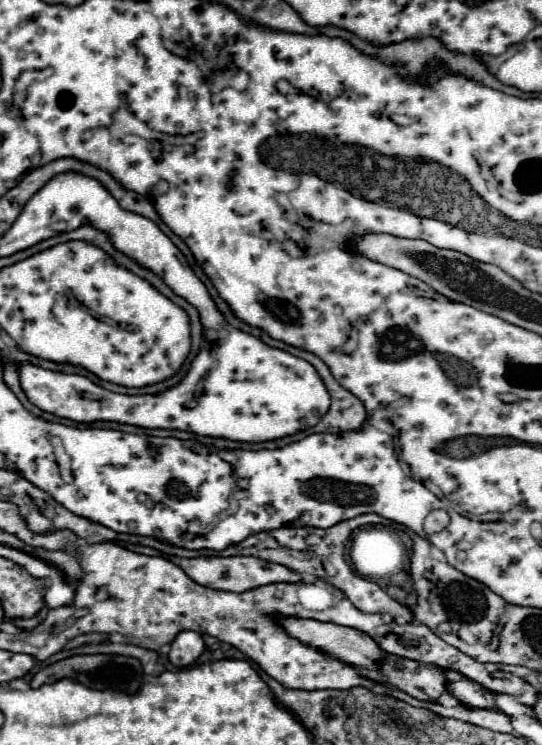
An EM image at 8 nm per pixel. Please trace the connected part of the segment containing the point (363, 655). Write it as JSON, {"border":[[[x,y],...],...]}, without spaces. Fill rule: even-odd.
{"border":[[[277,615],[275,619],[287,631],[289,637],[301,641],[303,645],[311,645],[331,657],[337,657],[339,661],[345,661],[349,665],[375,669],[375,657],[383,657],[383,651],[379,649],[379,645],[375,645],[375,641],[371,637],[367,637],[363,631],[357,631],[351,627],[341,627],[335,623],[323,623],[323,621],[315,621],[315,619],[299,619],[293,615],[289,615],[289,617]]]}

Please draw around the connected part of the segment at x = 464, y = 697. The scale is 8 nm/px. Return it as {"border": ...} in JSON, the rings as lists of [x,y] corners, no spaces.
{"border":[[[447,681],[447,691],[457,697],[461,703],[469,707],[483,707],[483,709],[495,709],[493,707],[493,695],[487,693],[479,683],[475,681]]]}

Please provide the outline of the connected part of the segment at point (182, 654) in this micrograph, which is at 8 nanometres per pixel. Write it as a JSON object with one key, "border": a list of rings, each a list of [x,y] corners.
{"border":[[[181,631],[175,637],[175,641],[171,643],[169,659],[177,667],[187,667],[187,665],[195,663],[195,659],[203,653],[203,649],[205,649],[205,643],[203,643],[199,633],[195,633],[195,631]]]}

